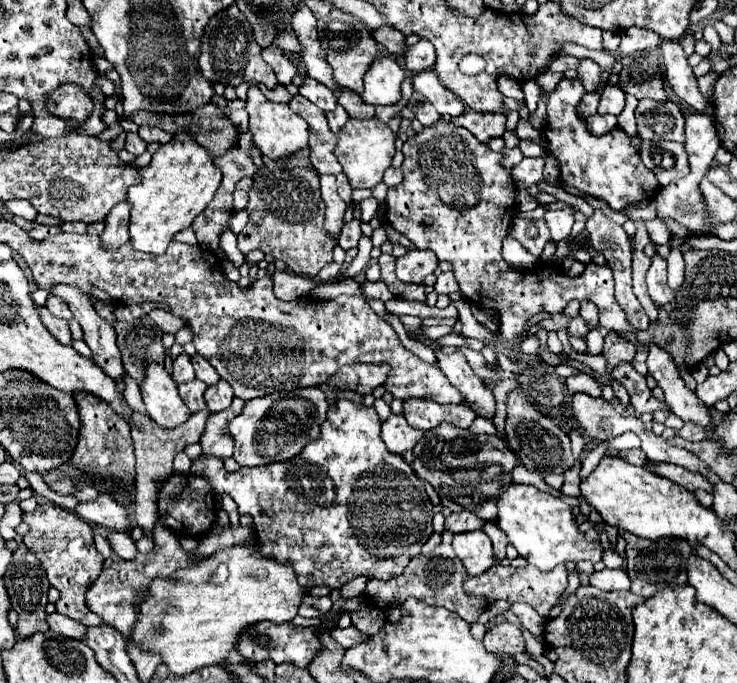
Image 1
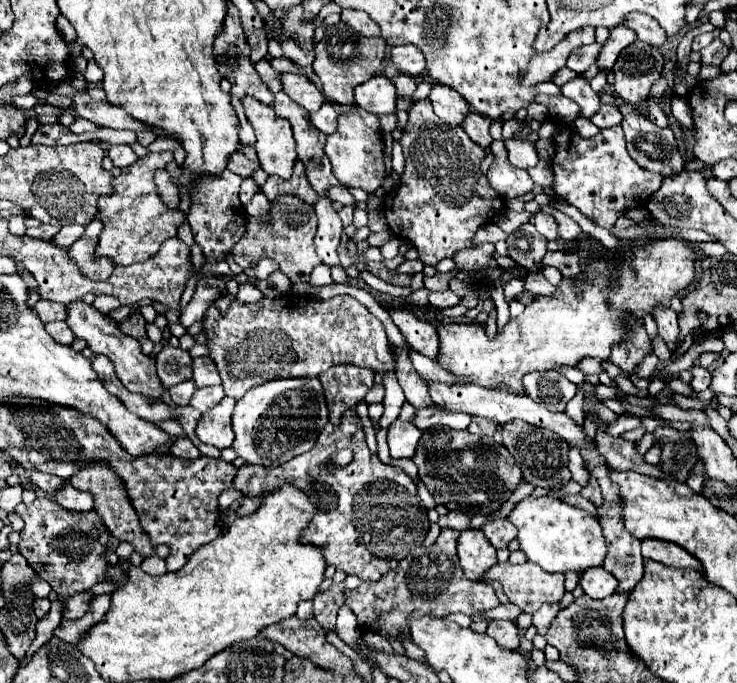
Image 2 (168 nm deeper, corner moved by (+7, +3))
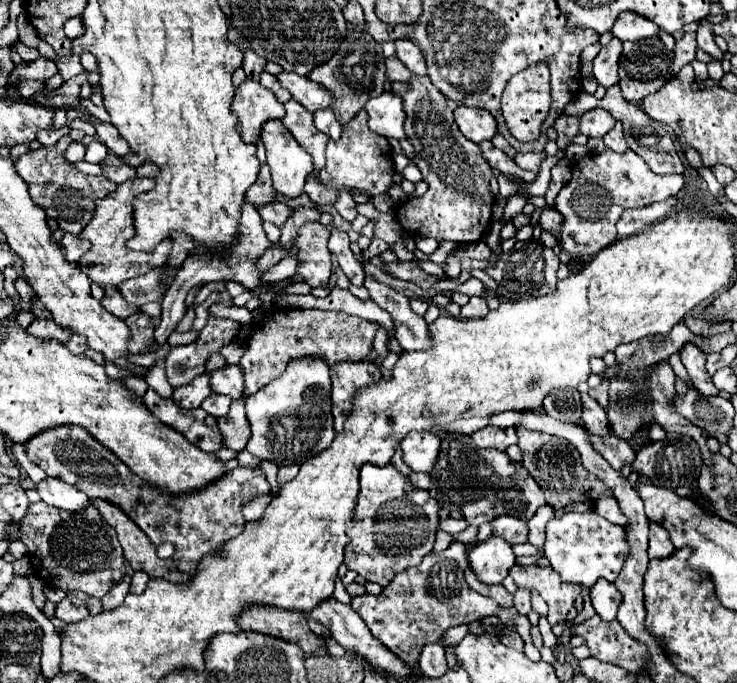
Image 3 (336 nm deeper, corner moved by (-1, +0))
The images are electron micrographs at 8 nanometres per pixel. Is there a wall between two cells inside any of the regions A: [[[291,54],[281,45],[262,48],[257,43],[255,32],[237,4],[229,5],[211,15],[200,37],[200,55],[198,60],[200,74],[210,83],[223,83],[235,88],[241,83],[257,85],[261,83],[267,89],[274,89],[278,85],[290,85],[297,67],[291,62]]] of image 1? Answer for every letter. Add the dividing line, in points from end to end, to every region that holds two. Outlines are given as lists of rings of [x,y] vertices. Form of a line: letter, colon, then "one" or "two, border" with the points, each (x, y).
A: two, border (262, 48), (261, 56), (273, 71), (278, 82)

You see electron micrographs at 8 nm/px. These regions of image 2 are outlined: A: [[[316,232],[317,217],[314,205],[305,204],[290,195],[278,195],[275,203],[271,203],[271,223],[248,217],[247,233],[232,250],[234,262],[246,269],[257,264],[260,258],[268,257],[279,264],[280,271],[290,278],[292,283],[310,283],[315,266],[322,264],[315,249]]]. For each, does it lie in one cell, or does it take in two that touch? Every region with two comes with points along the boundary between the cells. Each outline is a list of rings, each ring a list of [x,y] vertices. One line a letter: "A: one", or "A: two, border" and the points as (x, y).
A: one

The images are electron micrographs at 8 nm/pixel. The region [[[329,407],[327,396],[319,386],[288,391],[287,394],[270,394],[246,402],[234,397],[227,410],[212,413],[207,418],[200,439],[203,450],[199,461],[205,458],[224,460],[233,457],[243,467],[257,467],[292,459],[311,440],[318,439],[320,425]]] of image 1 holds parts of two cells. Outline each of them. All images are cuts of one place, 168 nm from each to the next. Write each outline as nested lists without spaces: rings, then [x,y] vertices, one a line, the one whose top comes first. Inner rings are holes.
[[[319,386],[246,401],[240,415],[228,425],[228,435],[234,441],[233,459],[243,467],[257,467],[292,459],[311,440],[318,439],[320,425],[323,424],[329,407],[327,396]]]
[[[234,397],[227,410],[212,413],[205,424],[205,431],[200,439],[202,453],[199,461],[205,458],[219,458],[221,460],[232,457],[234,441],[228,435],[228,425],[233,418],[240,415],[245,407],[244,399]]]

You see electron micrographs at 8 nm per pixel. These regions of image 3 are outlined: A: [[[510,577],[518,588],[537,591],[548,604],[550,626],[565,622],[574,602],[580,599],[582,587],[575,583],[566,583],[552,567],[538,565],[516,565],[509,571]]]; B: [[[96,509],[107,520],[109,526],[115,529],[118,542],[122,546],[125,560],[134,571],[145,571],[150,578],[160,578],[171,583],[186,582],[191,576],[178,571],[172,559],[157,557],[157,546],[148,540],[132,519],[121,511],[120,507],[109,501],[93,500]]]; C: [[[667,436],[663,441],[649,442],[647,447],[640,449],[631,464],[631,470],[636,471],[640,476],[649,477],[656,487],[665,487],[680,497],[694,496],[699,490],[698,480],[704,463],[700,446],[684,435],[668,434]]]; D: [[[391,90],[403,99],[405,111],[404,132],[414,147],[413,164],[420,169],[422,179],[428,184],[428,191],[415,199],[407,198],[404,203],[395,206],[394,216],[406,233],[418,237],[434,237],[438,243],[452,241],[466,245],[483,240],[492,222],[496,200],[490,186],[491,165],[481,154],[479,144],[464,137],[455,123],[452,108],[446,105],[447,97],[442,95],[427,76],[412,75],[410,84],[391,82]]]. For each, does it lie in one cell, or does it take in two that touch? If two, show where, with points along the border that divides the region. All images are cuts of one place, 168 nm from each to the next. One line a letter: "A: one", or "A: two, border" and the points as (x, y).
A: one
B: one
C: one
D: one

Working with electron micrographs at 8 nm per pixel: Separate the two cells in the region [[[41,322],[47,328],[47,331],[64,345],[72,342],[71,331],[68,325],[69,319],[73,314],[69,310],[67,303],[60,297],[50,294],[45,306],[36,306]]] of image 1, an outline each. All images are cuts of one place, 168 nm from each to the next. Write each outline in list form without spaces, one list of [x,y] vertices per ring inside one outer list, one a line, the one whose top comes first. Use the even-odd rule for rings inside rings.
[[[50,294],[44,307],[47,308],[47,310],[51,312],[54,317],[66,319],[67,321],[73,318],[73,314],[71,314],[67,303],[56,295]]]
[[[36,306],[36,311],[39,313],[41,322],[47,328],[47,331],[64,345],[69,345],[72,342],[71,331],[66,319],[54,317],[51,312],[44,306]]]

